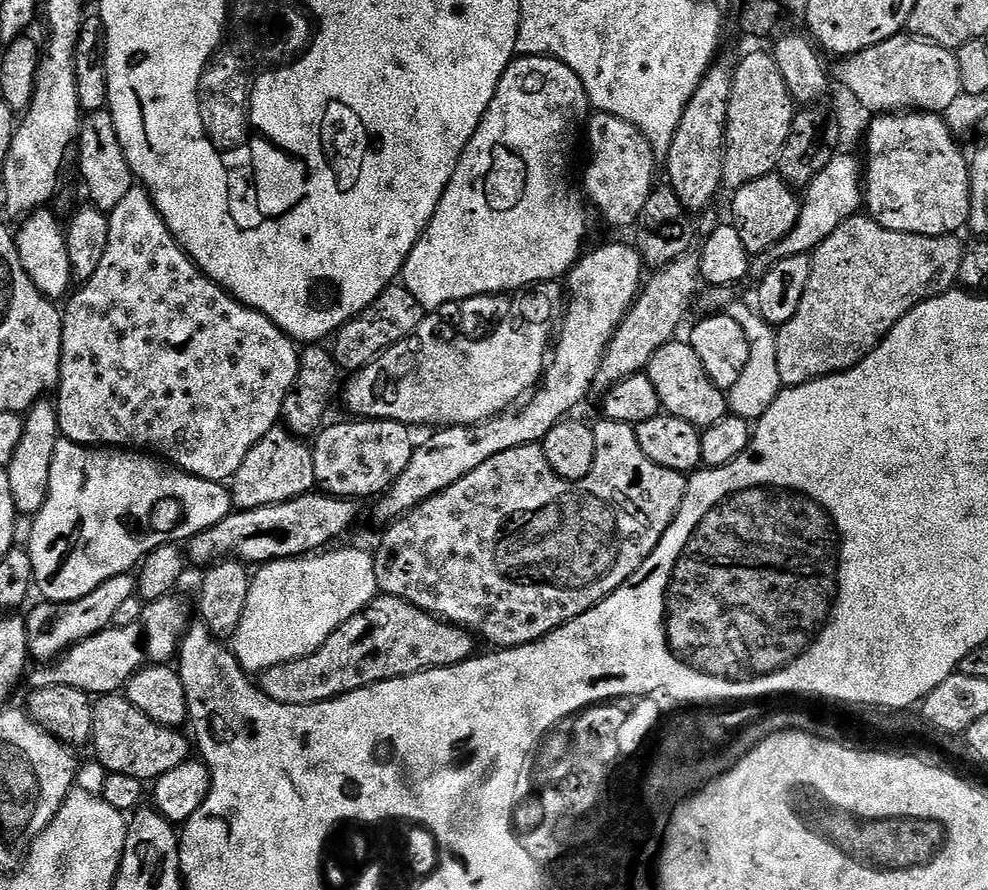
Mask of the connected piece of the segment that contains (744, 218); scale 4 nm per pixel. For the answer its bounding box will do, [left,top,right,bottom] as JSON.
[730,174,802,253]

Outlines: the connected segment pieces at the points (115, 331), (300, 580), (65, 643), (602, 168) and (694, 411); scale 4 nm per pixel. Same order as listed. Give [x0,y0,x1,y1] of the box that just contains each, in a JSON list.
[[54,186,300,482],[230,548,377,674],[24,572,137,664],[584,111,658,229],[646,338,729,430]]

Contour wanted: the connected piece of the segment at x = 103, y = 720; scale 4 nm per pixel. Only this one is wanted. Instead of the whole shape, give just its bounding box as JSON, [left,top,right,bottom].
[91,694,193,782]

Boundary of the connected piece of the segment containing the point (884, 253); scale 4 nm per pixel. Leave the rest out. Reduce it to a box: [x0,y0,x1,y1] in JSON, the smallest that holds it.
[776,214,964,388]

